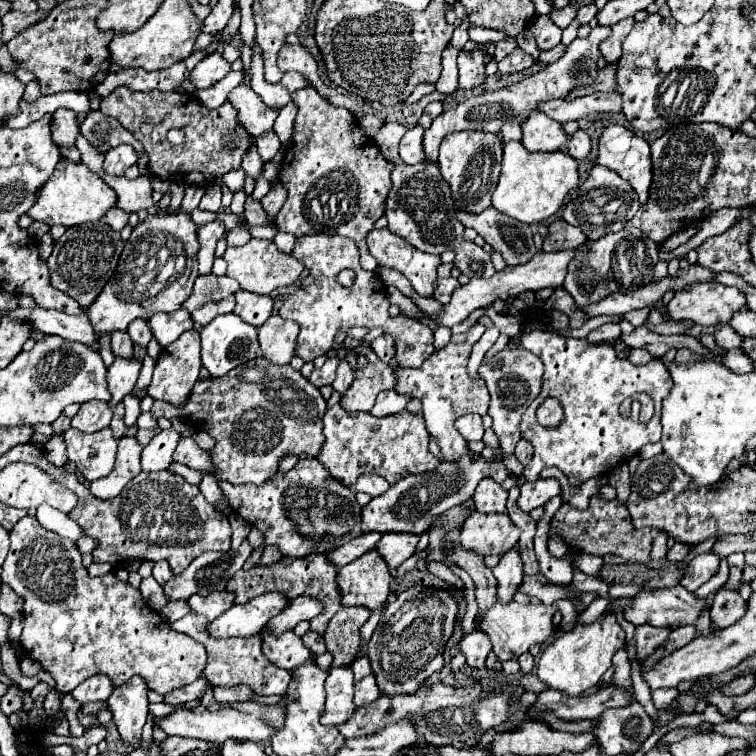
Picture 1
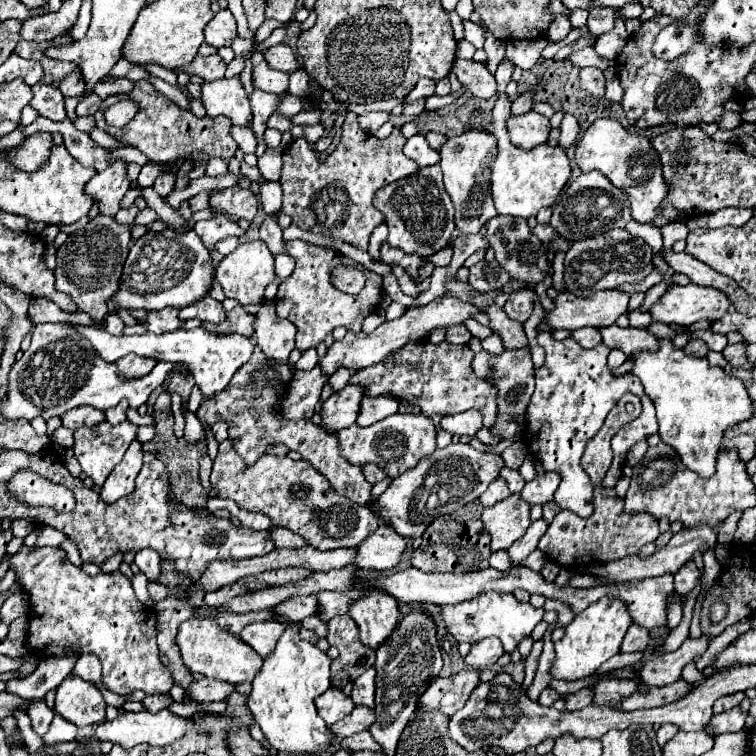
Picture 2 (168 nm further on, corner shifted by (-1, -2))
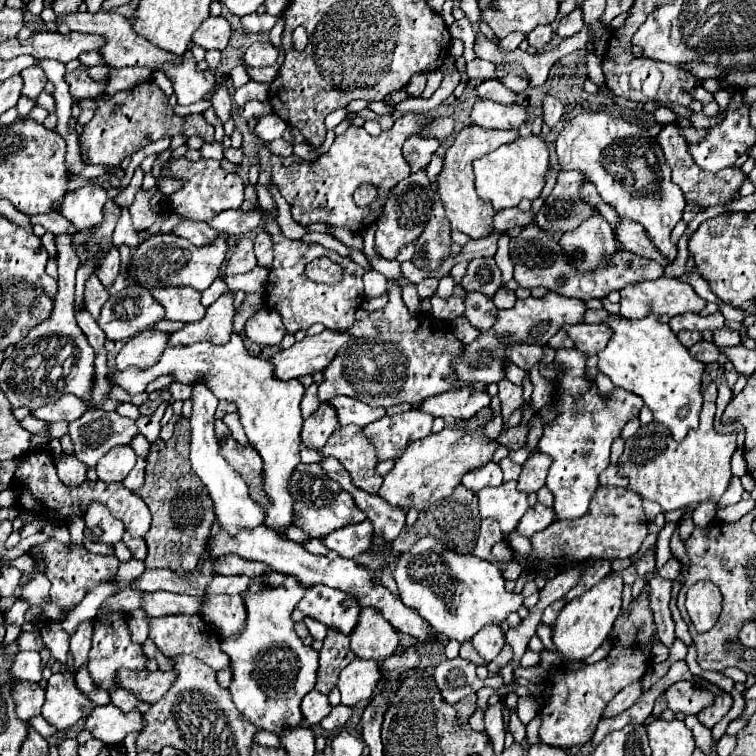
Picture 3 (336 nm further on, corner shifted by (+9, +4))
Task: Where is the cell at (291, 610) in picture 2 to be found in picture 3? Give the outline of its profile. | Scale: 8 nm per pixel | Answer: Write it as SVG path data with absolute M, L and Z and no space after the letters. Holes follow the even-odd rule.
M314 585L314 589L306 589L302 601L298 603L298 609L304 615L346 635L352 633L360 611L356 601L348 599L342 591L330 589L326 585Z

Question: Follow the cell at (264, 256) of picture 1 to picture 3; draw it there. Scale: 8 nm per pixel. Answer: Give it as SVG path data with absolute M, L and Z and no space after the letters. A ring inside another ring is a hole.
M242 237L240 241L236 241L236 245L232 247L230 259L222 267L222 279L230 277L230 275L238 275L238 273L248 273L256 265L258 265L258 261L256 261L256 255L252 249L252 239Z

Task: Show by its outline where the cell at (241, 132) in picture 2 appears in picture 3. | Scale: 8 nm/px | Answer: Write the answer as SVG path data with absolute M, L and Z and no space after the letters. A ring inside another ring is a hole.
M224 81L220 83L216 95L210 99L212 101L212 109L216 111L216 117L226 123L230 117L232 117L232 99L230 99L230 93L228 89L224 87Z

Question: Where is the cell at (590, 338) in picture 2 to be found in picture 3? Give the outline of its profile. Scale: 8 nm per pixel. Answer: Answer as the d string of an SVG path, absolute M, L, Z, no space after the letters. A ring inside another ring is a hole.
M560 329L560 331L548 341L548 345L552 345L554 349L558 349L558 347L574 347L574 341L570 339L570 335L568 335L564 329Z

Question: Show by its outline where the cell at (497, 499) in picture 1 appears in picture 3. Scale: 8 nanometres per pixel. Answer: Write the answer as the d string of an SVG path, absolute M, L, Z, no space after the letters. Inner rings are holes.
M490 461L484 467L478 467L466 473L466 477L462 479L462 485L474 493L478 493L484 487L498 487L502 485L502 469L498 463Z

